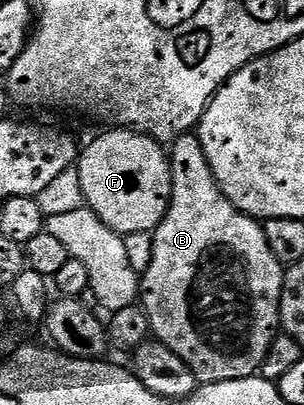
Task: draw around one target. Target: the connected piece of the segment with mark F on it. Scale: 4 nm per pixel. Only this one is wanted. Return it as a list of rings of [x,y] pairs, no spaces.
[[[105,129],[98,139],[91,140],[86,147],[84,144],[75,166],[89,210],[95,212],[112,231],[116,231],[122,237],[131,233],[156,231],[171,201],[173,171],[169,168],[166,148],[152,135],[132,129]]]

